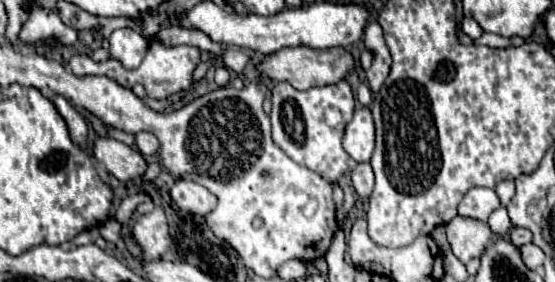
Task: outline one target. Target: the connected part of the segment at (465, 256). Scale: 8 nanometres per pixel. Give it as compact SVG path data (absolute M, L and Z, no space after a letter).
M456 216L446 224L446 236L454 256L462 264L468 264L474 256L480 256L482 250L488 246L492 232L484 222Z

